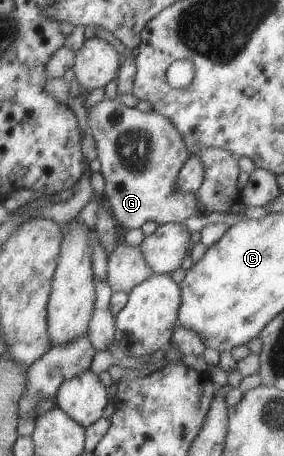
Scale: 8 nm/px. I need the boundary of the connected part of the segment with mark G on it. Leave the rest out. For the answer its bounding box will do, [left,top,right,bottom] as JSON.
[87,98,207,228]

